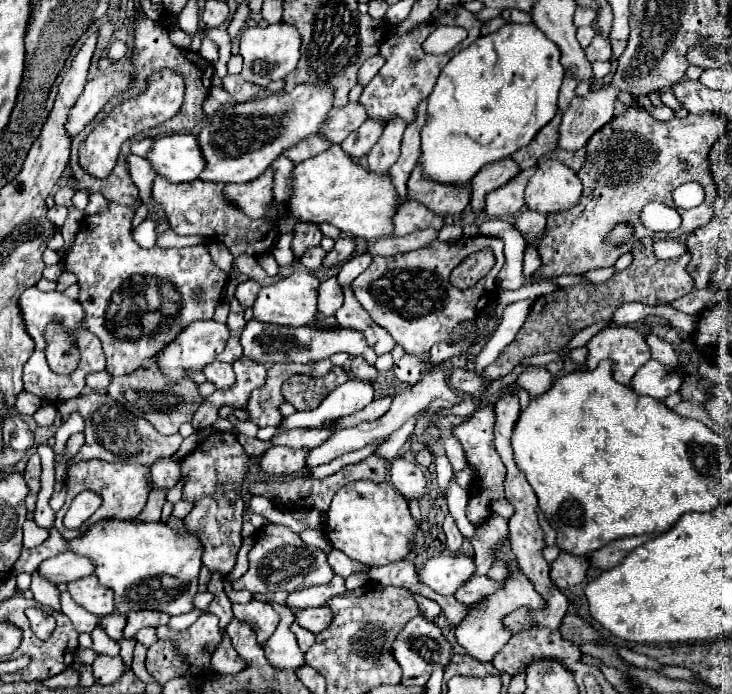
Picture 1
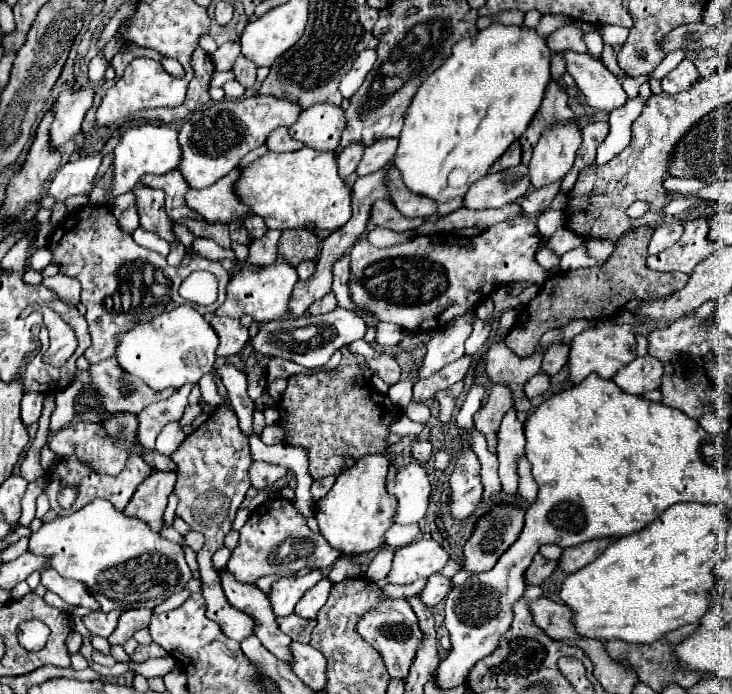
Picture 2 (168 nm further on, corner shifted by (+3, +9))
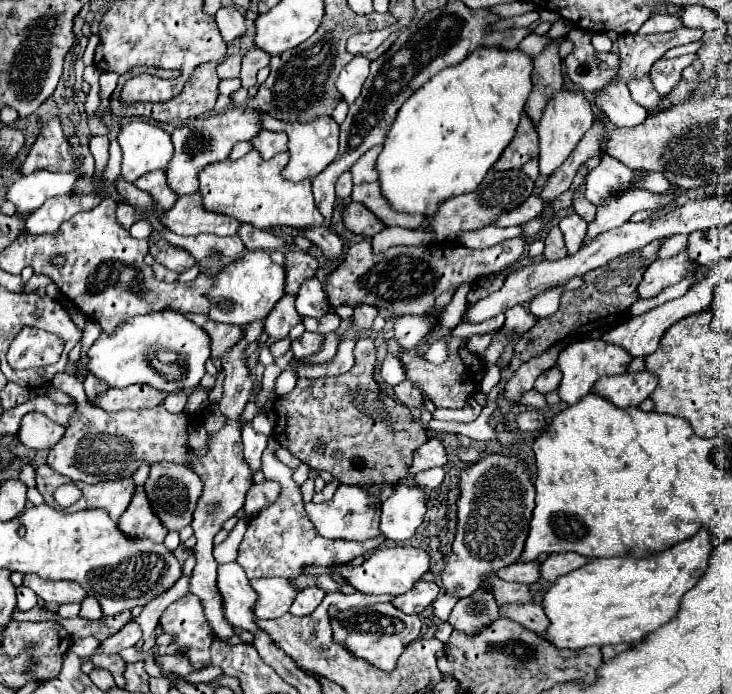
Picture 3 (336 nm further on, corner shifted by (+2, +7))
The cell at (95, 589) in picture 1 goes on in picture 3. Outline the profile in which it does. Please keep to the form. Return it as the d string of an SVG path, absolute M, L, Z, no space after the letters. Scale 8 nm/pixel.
M24 575L24 585L50 605L82 603L86 599L86 591L74 581L50 581L38 575Z

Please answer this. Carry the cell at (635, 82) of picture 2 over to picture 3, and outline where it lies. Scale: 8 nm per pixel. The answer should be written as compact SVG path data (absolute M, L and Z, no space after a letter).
M532 33L530 37L526 37L518 47L522 49L522 51L526 51L526 53L530 53L532 57L536 57L538 53L542 53L548 45L552 43L552 39L550 37L546 37L546 35L536 35L536 33Z

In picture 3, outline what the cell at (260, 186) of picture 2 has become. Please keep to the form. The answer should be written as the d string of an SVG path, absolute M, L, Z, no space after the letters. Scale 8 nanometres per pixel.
M250 151L238 161L222 161L208 165L198 175L202 203L206 209L230 215L240 223L250 223L258 229L270 227L294 227L294 229L310 229L322 227L324 215L318 211L312 197L312 181L292 183L282 177L282 169L288 165L290 153L278 153L270 161L262 159L258 151Z

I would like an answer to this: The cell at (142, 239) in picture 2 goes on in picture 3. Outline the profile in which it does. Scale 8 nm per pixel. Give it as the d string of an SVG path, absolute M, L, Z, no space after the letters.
M142 220L134 223L130 228L130 235L136 239L147 239L152 231L153 227L148 220Z

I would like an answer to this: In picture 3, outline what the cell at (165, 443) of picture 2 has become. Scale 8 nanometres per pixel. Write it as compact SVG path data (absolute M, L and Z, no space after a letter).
M172 393L164 399L164 407L176 415L180 415L184 411L184 405L186 405L186 393L176 393L176 395Z

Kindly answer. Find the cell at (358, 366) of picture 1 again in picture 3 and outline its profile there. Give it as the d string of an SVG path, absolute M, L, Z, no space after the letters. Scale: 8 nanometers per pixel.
M408 379L394 385L394 395L408 407L422 407L422 391Z

